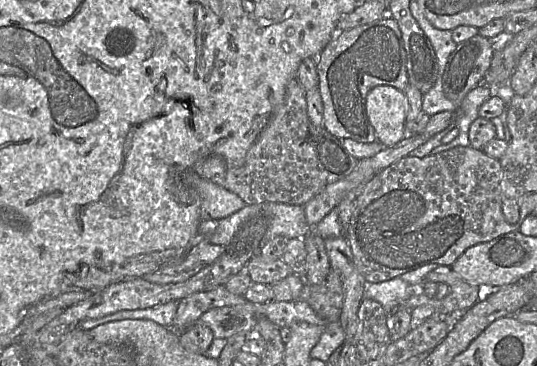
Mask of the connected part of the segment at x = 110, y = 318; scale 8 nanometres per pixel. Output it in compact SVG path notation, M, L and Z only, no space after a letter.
M170 301L153 307L136 310L120 310L97 319L85 319L79 323L82 330L90 330L102 324L125 319L145 319L165 327L172 327L179 301Z

